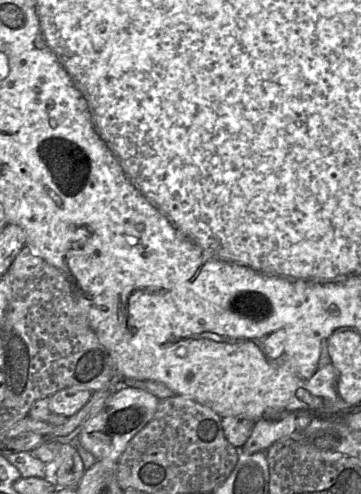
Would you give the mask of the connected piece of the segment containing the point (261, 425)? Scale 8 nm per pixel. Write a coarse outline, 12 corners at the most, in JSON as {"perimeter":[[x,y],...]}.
{"perimeter":[[296,413],[278,421],[257,420],[240,450],[267,451],[276,441],[293,438]]}

